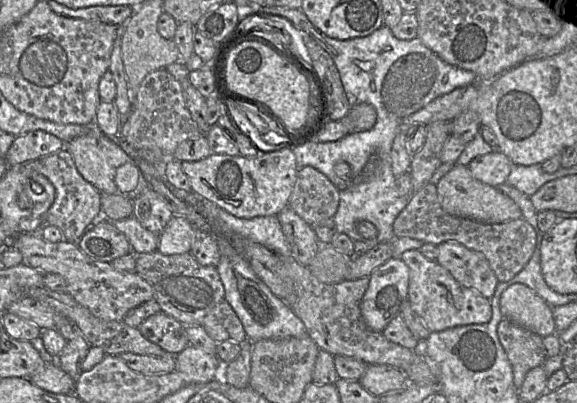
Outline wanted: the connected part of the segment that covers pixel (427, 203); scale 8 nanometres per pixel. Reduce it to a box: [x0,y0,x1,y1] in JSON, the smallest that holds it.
[393,182,536,282]

